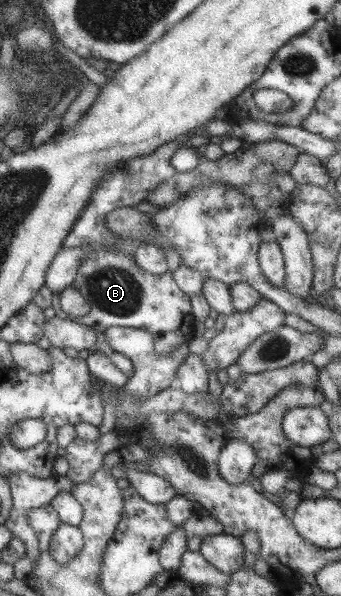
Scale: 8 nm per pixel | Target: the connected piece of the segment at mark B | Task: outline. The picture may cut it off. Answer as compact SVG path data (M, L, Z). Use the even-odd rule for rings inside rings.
M105 247L94 249L86 261L78 267L77 277L72 284L89 301L91 310L87 315L71 317L61 309L60 292L52 294L52 307L61 319L74 319L77 323L92 327L97 331L97 351L111 359L111 362L128 378L134 375L133 363L116 353L106 339L105 330L113 326L147 329L155 337L157 356L169 356L183 341L191 342L195 335L196 319L192 312L192 302L174 281L170 272L162 275L145 274L131 255L117 254Z

